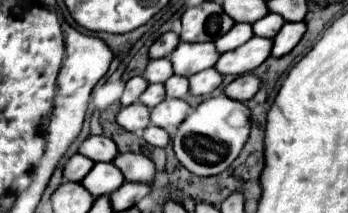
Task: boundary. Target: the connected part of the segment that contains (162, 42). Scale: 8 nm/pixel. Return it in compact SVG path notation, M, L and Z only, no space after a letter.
M168 31L164 35L160 35L152 47L150 47L150 59L160 59L160 57L168 57L172 53L172 49L176 49L176 45L180 43L180 37L174 31Z

